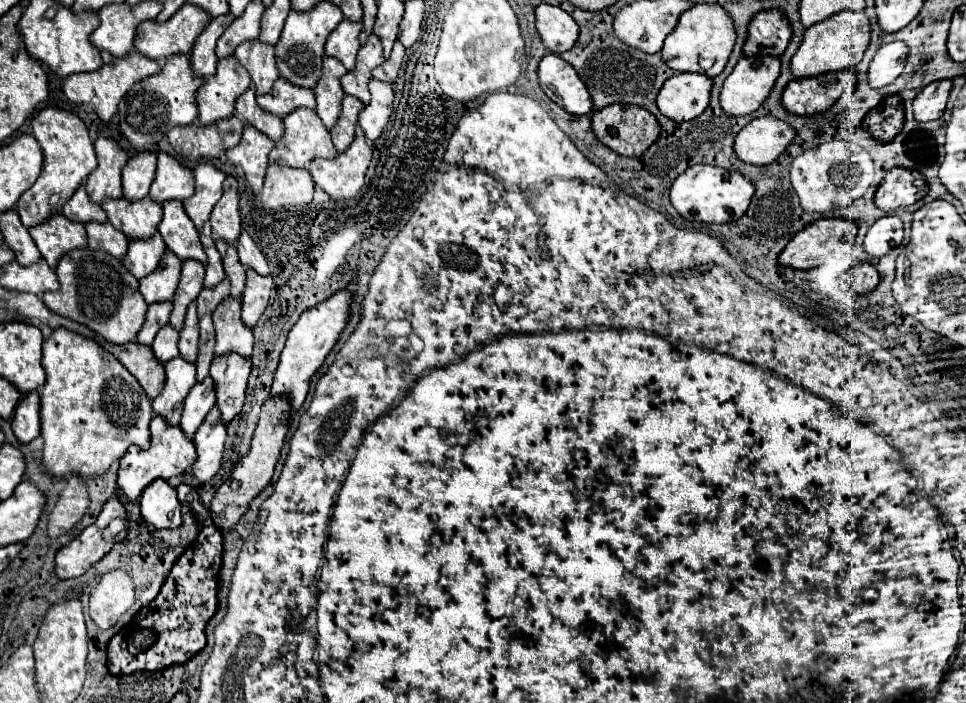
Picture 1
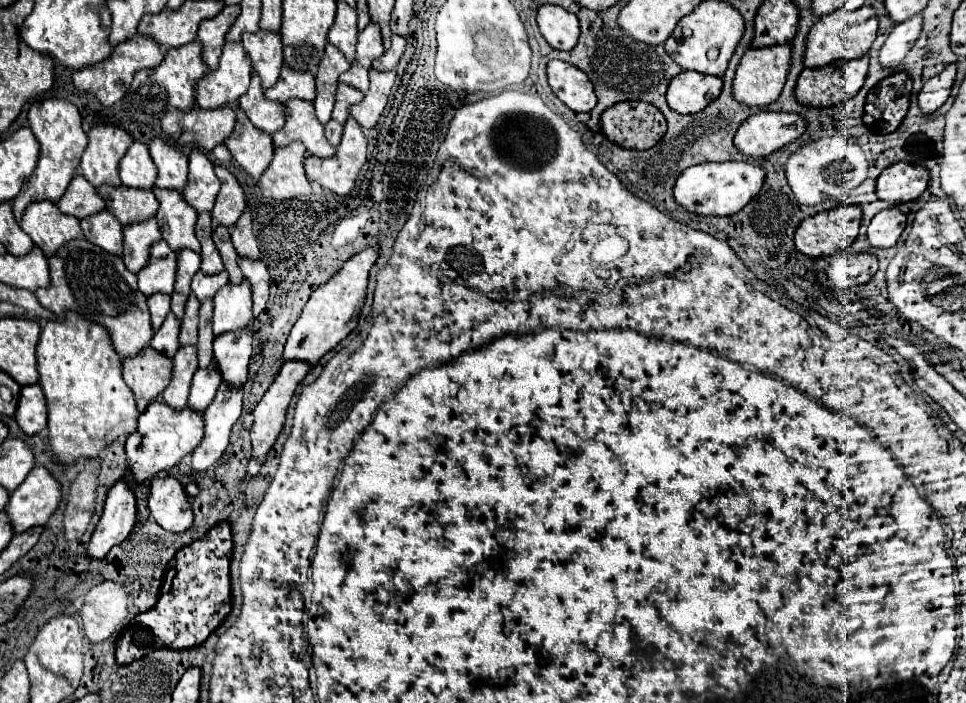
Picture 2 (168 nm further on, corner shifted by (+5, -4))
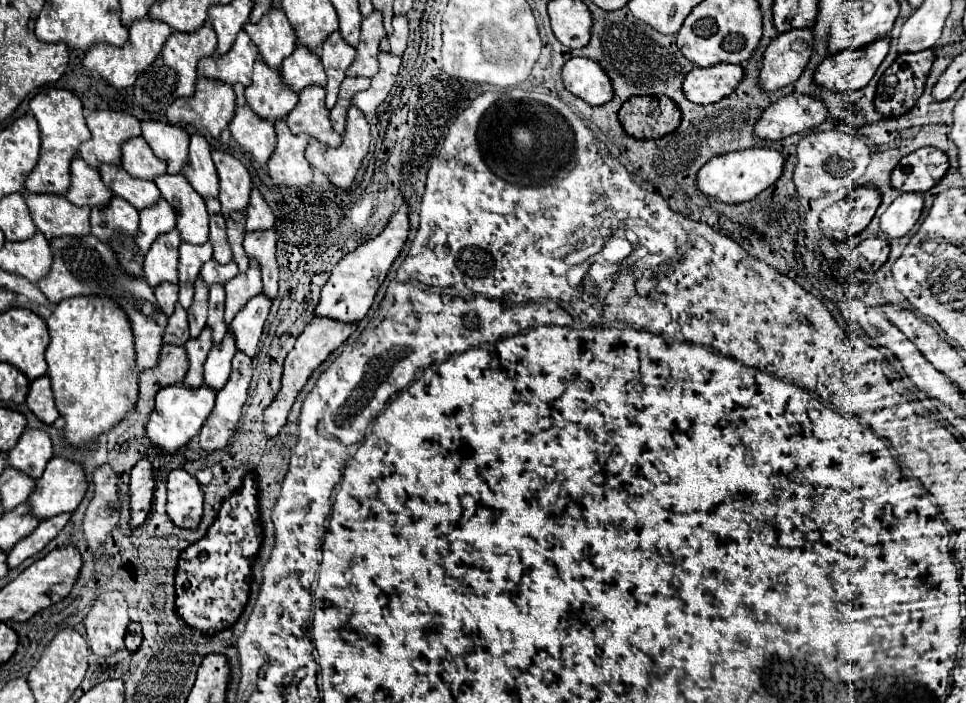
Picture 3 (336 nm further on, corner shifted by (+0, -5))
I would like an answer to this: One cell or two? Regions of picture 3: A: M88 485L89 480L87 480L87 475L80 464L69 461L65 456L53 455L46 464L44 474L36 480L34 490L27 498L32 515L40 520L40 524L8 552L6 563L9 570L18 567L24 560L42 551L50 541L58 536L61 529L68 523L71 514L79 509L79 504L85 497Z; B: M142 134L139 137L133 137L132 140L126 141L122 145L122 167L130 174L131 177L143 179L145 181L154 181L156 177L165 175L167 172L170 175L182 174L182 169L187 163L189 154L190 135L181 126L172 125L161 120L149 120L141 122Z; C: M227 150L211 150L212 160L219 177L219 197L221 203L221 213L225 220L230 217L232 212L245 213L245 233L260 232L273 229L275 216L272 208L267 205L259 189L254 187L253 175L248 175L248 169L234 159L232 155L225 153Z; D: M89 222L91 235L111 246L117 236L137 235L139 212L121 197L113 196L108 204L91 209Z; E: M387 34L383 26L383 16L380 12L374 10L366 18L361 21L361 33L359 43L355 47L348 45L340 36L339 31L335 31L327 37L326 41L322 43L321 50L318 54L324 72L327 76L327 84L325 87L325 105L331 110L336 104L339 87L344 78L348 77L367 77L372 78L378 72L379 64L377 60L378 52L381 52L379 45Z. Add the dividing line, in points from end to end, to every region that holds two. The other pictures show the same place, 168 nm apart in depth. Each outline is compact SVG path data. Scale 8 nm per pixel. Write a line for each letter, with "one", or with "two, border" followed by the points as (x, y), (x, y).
A: two, border (71, 513), (61, 512), (40, 520)
B: two, border (141, 135), (153, 153), (166, 165), (167, 171)
C: two, border (254, 187), (249, 192), (249, 200), (245, 212)
D: one
E: two, border (355, 48), (356, 53), (353, 61), (345, 69), (344, 74), (346, 76)

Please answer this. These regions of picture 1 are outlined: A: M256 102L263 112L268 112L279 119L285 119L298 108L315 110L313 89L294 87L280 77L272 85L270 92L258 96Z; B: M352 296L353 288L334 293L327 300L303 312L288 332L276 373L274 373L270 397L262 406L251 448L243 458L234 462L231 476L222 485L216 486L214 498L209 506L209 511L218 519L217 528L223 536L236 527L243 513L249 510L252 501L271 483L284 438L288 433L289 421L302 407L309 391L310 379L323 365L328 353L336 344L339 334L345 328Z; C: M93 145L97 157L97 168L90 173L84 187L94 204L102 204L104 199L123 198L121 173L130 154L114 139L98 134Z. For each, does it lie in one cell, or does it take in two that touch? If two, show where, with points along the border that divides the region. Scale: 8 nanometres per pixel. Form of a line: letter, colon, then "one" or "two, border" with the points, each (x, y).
A: one
B: two, border (270, 397), (281, 396), (286, 401), (288, 405), (288, 421)
C: one

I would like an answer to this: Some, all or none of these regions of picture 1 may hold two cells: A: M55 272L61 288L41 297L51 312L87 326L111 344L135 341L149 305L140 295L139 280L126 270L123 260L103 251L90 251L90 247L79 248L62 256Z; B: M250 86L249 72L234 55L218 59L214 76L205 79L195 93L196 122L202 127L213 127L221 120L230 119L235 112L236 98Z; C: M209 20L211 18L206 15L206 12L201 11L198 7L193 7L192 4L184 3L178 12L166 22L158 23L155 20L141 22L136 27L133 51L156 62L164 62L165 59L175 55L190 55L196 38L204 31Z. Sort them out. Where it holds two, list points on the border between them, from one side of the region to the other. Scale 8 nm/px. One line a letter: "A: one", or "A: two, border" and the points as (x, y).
A: one
B: one
C: one

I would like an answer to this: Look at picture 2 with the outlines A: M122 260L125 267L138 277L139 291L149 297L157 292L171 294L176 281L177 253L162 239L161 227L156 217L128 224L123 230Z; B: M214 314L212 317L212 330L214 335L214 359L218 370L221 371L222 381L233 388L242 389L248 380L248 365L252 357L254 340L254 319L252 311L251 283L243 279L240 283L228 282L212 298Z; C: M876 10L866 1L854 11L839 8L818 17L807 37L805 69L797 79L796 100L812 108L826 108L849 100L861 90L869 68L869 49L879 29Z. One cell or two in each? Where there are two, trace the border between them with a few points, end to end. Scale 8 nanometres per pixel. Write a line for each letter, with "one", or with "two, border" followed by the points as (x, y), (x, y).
A: two, border (162, 239), (158, 239), (148, 249), (148, 259), (135, 274)
B: two, border (252, 328), (250, 326), (237, 328), (221, 332), (216, 337)
C: two, border (867, 55), (835, 59), (819, 67), (806, 67)

